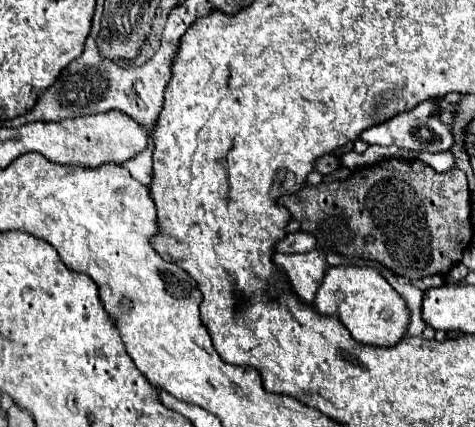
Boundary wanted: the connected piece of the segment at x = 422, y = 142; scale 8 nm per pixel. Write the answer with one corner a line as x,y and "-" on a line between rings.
433,100
419,104
413,108
413,112
405,112
401,116
395,116
395,120
389,120
387,124
373,126
361,134
361,140
367,144
379,144
379,146
399,146
405,150
417,150
417,152
449,152
455,144
453,132
449,130
449,124
455,120
455,110
451,106
441,106

